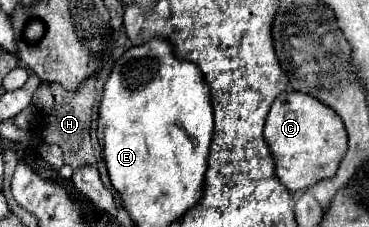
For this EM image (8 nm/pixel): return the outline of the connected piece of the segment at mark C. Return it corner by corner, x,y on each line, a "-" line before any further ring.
284,91
276,97
266,117
264,139
276,163
276,175
290,193
306,189
320,179
334,177
346,151
346,129
338,113
300,91

